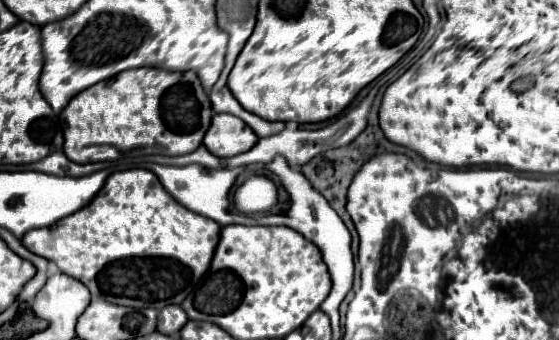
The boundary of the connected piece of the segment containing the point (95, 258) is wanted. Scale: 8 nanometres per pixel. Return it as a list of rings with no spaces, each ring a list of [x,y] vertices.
[[[126,169],[112,173],[106,179],[106,185],[84,209],[68,215],[66,219],[60,219],[50,227],[28,231],[22,237],[22,243],[30,247],[32,253],[54,261],[62,273],[80,279],[90,289],[92,299],[102,299],[136,309],[162,309],[170,305],[166,301],[184,301],[186,295],[190,295],[190,291],[198,287],[202,275],[206,275],[206,271],[210,269],[210,259],[214,257],[218,239],[220,225],[180,205],[162,187],[152,171]]]

